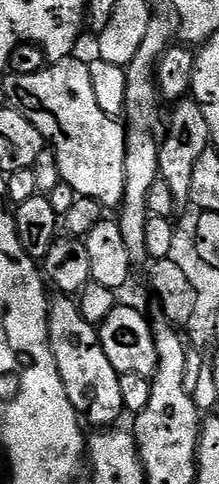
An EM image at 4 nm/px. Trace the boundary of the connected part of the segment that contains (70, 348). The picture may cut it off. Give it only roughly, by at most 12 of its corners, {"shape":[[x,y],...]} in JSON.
{"shape":[[71,295],[48,305],[66,394],[104,430],[125,415],[120,373]]}

